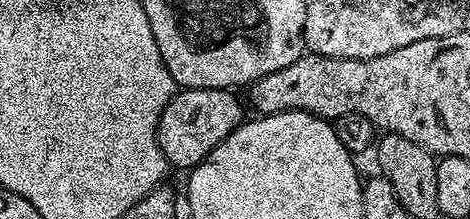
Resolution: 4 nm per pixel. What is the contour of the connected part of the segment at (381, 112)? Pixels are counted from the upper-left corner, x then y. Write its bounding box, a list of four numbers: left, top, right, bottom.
[249,38,441,140]

